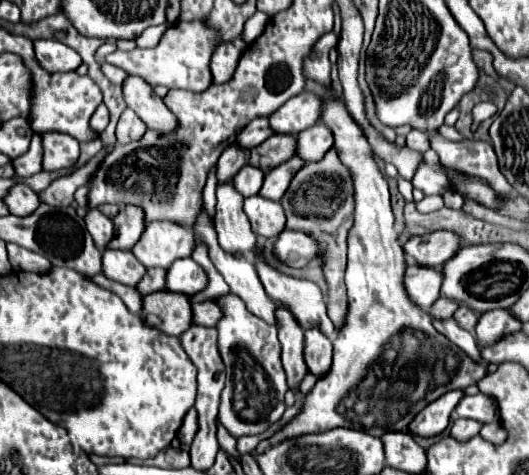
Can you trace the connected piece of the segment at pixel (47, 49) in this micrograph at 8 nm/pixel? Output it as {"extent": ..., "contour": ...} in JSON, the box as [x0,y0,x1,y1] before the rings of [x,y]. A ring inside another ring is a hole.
{"extent":[33,39,81,73],"contour":[[[37,39],[33,43],[35,43],[35,57],[37,57],[39,65],[49,73],[75,71],[81,65],[79,53],[61,41]]]}

